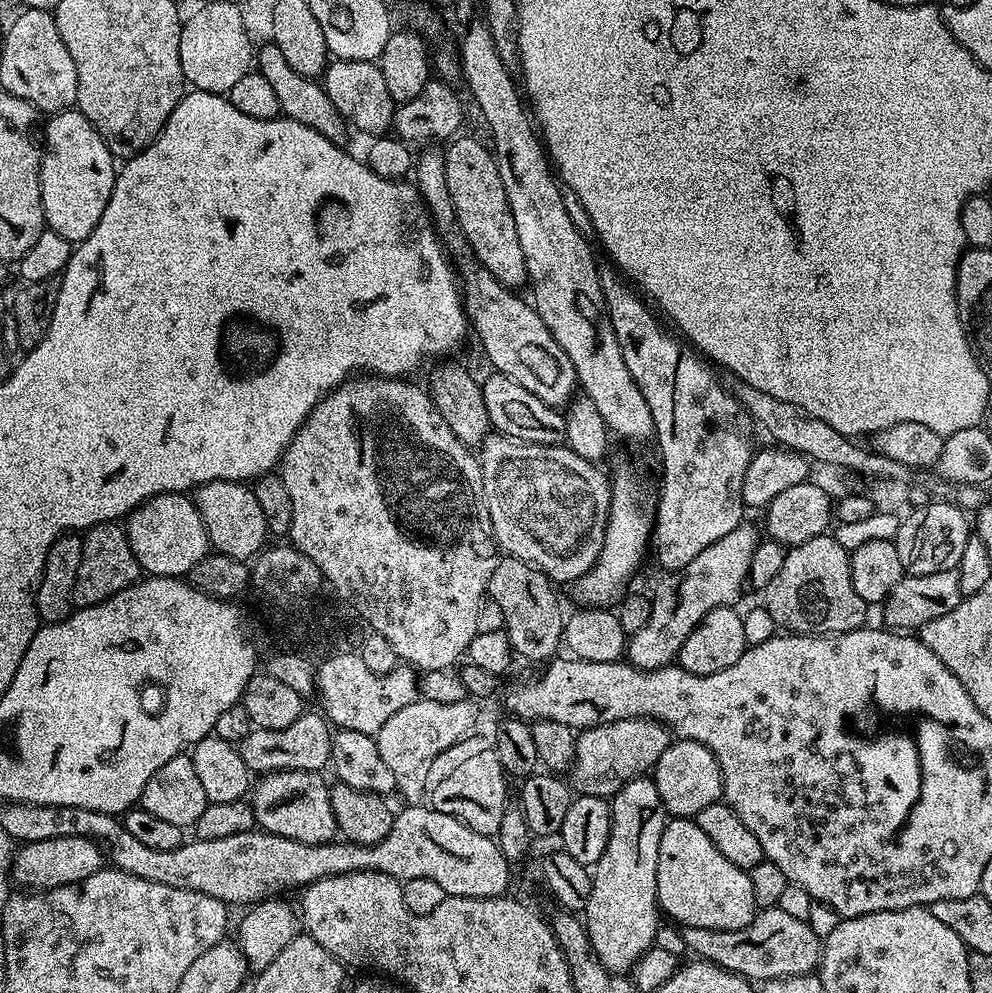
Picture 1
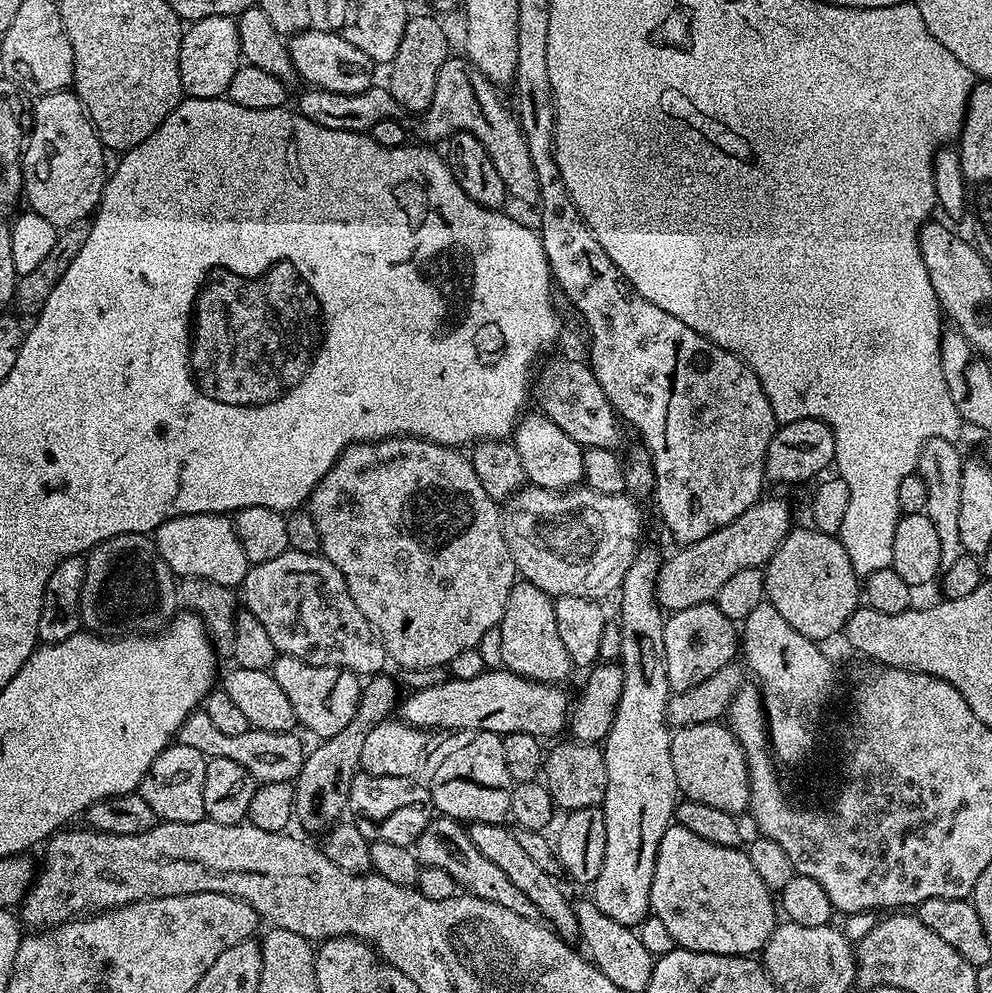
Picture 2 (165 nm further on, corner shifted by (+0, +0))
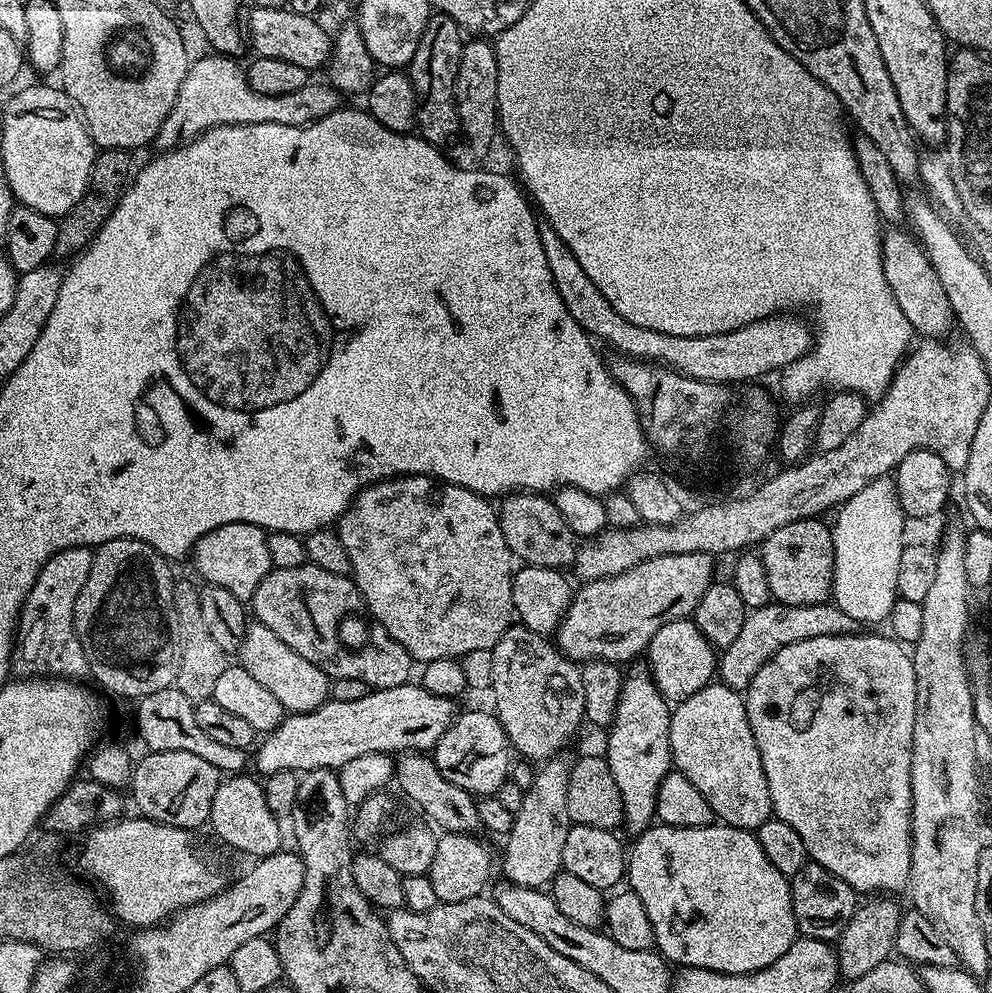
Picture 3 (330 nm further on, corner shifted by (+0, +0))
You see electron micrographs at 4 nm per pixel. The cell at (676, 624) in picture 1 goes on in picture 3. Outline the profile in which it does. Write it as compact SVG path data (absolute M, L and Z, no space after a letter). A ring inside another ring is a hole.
M557 754L539 765L540 773L533 778L532 785L527 785L522 798L522 810L514 814L510 834L503 841L503 879L509 884L543 889L562 871L562 850L573 825L570 806L566 806L573 761L564 758Z

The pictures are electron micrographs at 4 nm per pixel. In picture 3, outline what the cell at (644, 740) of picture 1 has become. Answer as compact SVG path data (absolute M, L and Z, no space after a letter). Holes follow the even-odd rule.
M770 602L766 606L749 611L744 617L738 638L734 638L734 642L730 642L730 646L719 653L719 683L730 686L735 692L747 693L750 682L754 682L754 674L758 674L758 670L762 670L762 666L766 666L766 662L770 662L770 658L778 654L778 650L810 638L846 636L855 633L857 628L857 620L850 618L850 614L842 614L835 602L810 606Z

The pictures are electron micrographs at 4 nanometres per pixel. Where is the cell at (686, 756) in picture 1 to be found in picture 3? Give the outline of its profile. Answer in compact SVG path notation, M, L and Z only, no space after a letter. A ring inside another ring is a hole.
M719 682L690 694L672 708L670 750L675 771L694 782L702 798L710 802L717 821L755 830L769 820L773 811L766 770L762 770L758 742L754 742L744 702L741 693Z

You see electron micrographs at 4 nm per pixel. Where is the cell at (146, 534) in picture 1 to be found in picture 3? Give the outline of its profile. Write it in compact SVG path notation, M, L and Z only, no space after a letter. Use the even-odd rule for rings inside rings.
M234 522L210 530L192 547L190 561L196 567L198 575L213 588L225 588L234 594L234 598L251 601L254 590L273 569L268 545L269 533L256 524Z

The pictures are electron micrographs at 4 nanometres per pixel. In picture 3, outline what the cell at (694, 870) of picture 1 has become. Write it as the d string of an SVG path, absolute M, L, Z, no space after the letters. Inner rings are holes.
M713 822L705 828L675 828L669 824L657 823L655 826L650 826L645 832L639 833L633 840L636 841L630 844L630 851L626 856L626 884L642 900L642 906L649 915L650 926L653 927L654 932L655 947L660 955L673 965L680 964L676 966L684 968L705 968L711 972L721 972L731 976L757 972L778 962L778 958L782 958L782 954L786 954L786 950L790 950L790 946L798 939L789 877L783 876L778 870L778 866L774 866L774 862L770 862L770 858L766 858L766 850L762 850L758 838L749 829L734 828L723 822Z

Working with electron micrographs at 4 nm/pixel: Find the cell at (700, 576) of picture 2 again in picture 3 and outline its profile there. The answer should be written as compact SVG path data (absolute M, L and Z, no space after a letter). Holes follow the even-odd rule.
M706 552L690 554L666 554L658 558L644 560L635 564L617 576L606 580L589 580L584 589L577 591L572 597L572 605L564 616L559 628L554 633L555 643L561 652L571 660L587 662L590 660L609 660L612 664L627 665L627 660L635 656L643 657L648 650L648 643L666 626L666 622L674 622L691 617L695 613L702 594L714 582L712 576L713 557Z

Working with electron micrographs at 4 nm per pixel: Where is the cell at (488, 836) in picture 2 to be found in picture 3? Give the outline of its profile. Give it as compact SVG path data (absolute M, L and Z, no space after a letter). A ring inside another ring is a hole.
M418 752L401 755L394 764L394 780L397 785L400 783L401 790L433 820L431 823L441 833L476 834L481 831L482 827L476 806L477 797L462 790L462 786L454 786L454 782L446 782L446 778L442 778L442 770L438 770L431 755Z

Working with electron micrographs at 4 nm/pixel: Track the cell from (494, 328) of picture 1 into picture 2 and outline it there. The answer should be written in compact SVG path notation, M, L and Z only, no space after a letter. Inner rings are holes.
M552 360L545 366L544 376L537 380L535 377L534 396L540 399L539 411L549 416L561 430L566 430L566 434L570 434L581 448L616 452L624 444L625 425L606 398L606 390L602 390L591 367L581 360Z

